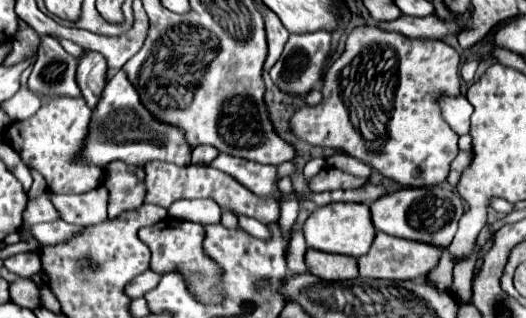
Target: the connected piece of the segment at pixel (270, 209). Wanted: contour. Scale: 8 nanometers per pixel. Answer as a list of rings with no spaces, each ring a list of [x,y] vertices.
[[[149,161],[143,167],[145,171],[145,203],[159,205],[169,209],[171,203],[179,199],[213,199],[221,211],[231,211],[235,215],[247,215],[263,225],[271,225],[279,221],[279,201],[275,197],[259,197],[251,193],[247,187],[243,187],[239,181],[233,177],[209,167],[209,165],[187,165],[187,167],[177,167],[173,163],[165,161]]]

